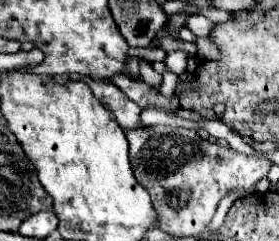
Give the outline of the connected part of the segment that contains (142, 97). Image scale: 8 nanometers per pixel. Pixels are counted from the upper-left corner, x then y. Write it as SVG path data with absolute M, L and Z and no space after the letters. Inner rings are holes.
M115 74L111 78L111 84L119 86L133 102L141 104L141 108L147 108L147 106L165 106L165 108L179 108L179 100L177 100L177 94L173 96L173 100L165 100L159 92L151 92L151 88L147 88L147 84L143 80L129 80L129 76L125 74Z

